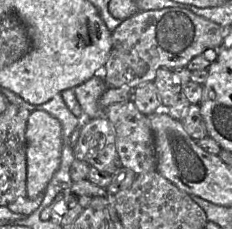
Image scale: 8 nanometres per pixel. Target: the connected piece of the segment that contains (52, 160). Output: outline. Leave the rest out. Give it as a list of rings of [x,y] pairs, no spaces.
[[[43,110],[30,112],[26,127],[26,190],[28,198],[45,192],[59,167],[63,147],[59,120]]]

